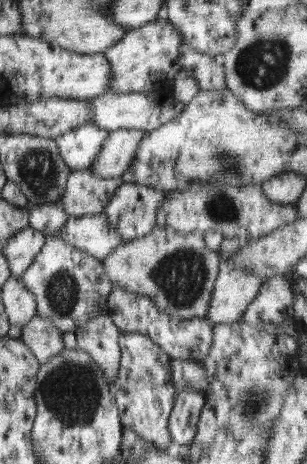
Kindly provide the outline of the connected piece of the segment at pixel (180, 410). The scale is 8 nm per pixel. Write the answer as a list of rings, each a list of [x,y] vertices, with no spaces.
[[[187,388],[176,395],[176,402],[168,419],[172,441],[179,445],[189,445],[193,441],[205,402],[205,394],[195,389]]]

